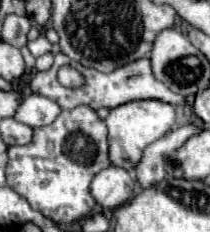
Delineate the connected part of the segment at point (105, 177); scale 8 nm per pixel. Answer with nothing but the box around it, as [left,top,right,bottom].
[91,166,135,208]

